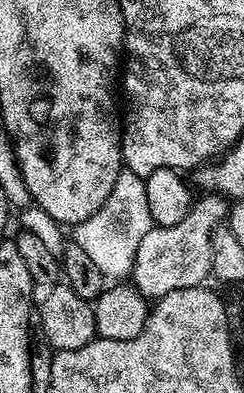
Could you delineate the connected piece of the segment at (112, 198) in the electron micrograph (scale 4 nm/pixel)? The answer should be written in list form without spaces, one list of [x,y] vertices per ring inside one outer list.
[[[123,171],[116,179],[116,187],[112,187],[112,195],[108,195],[105,203],[86,221],[73,226],[72,241],[88,253],[89,258],[100,267],[107,278],[122,279],[125,278],[122,277],[125,273],[127,276],[133,270],[140,239],[148,235],[148,231],[154,226],[143,178]]]

